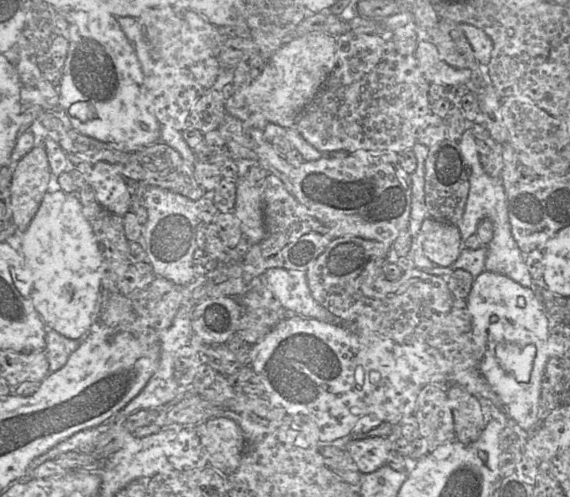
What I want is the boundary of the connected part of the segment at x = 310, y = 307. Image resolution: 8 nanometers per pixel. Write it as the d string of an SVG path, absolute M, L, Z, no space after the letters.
M270 268L260 276L281 306L291 314L327 322L341 320L320 305L312 296L306 272L284 268Z

